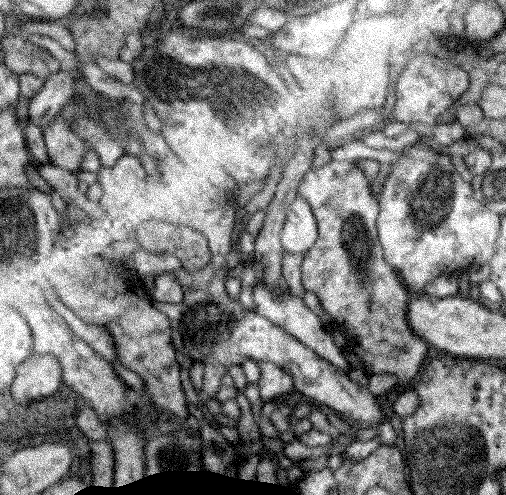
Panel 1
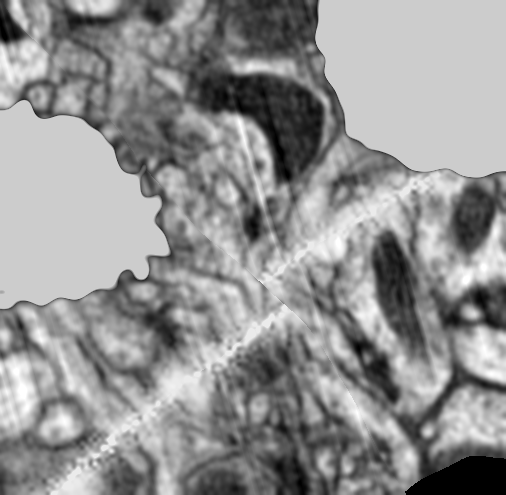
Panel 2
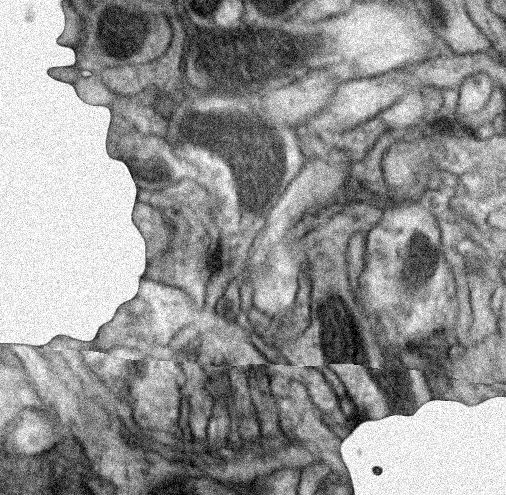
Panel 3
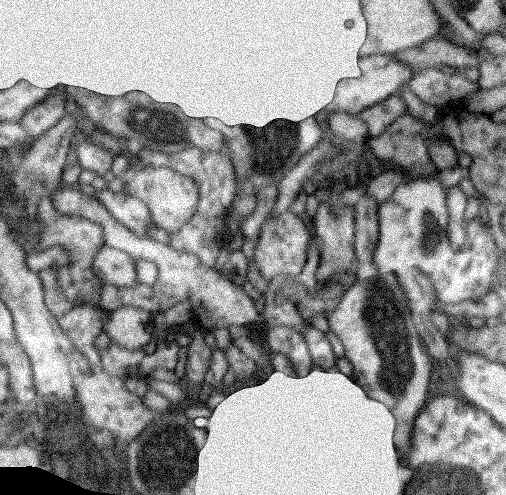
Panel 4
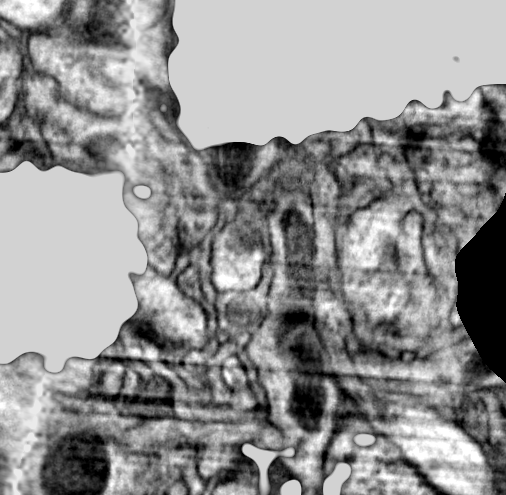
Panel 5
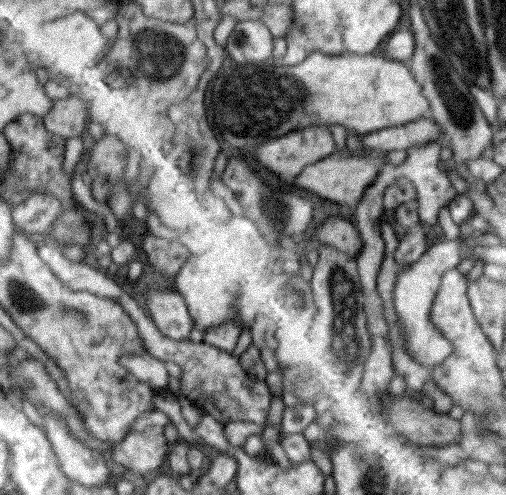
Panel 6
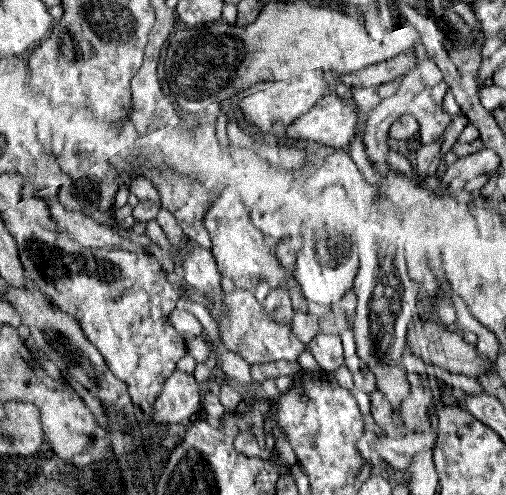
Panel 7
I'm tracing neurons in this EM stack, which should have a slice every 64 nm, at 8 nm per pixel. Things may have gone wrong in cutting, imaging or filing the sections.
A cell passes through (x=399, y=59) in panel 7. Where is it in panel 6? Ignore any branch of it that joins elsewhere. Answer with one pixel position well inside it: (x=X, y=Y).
(x=421, y=132)

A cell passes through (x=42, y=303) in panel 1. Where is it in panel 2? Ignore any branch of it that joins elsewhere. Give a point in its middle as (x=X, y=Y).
(x=78, y=381)

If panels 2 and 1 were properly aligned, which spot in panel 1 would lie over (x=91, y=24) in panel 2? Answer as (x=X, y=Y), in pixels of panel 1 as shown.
(x=41, y=23)

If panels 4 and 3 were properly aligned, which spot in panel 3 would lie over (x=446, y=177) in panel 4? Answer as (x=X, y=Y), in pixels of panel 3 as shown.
(x=433, y=197)

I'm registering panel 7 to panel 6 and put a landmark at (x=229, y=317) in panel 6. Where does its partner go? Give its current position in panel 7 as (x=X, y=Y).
(x=252, y=259)

